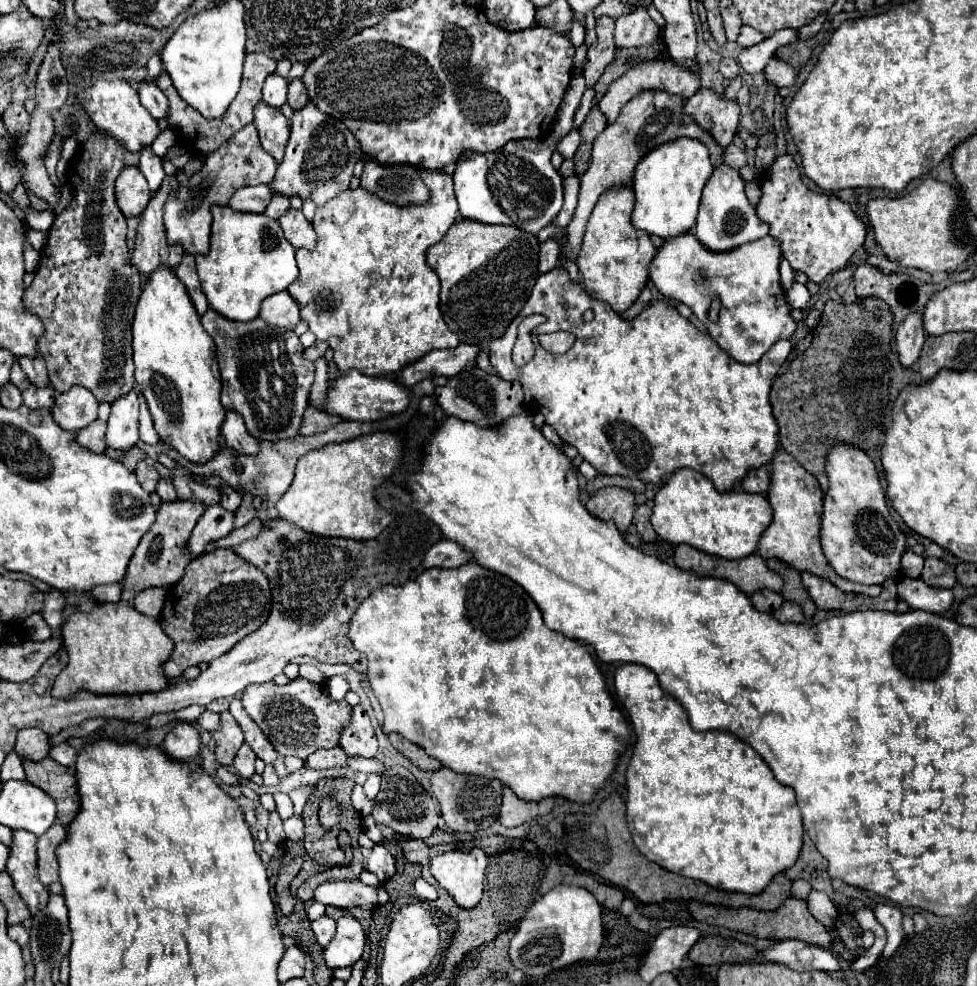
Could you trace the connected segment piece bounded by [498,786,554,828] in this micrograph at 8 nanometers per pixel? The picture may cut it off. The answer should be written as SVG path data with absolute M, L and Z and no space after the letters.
M508 786L502 790L502 806L500 806L500 824L506 828L522 826L540 816L546 816L554 806L554 798L544 798L540 802L524 802L520 800Z

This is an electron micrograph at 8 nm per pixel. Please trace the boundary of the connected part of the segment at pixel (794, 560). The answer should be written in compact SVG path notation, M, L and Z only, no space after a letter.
M778 450L778 454L772 458L770 470L772 470L772 480L770 480L770 490L768 490L768 502L774 510L774 520L760 538L758 554L762 554L766 560L768 558L782 560L782 562L790 564L792 568L796 568L798 572L810 572L814 576L820 576L844 592L878 596L882 592L882 586L860 586L860 584L848 582L848 580L840 578L834 572L834 568L828 564L828 560L820 548L820 516L822 516L824 492L818 488L818 480L810 472L806 472L784 450Z

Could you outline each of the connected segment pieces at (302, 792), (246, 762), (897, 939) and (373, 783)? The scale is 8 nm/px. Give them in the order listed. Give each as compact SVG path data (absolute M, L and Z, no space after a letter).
M304 786L304 788L300 788L300 790L294 790L294 792L290 792L290 798L292 798L292 802L294 802L294 814L302 814L302 810L304 810L304 806L306 806L306 802L308 802L308 794L314 790L314 786Z
M242 744L240 746L240 750L236 752L236 758L234 758L234 768L236 768L236 772L242 776L242 778L250 778L252 774L254 774L254 762L256 762L256 756L254 756L254 752L250 750L250 746L248 744Z
M876 904L874 906L874 916L876 920L886 928L888 932L888 942L882 950L882 958L890 960L892 954L898 950L900 942L904 940L904 930L902 930L902 912L896 906L890 904Z
M370 774L364 784L364 792L368 794L368 798L376 798L378 788L380 788L380 774Z

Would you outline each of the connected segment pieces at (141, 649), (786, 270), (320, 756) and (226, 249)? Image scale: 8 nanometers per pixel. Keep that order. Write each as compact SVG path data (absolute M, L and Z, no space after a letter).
M116 602L116 604L96 604L90 614L72 614L62 628L62 638L66 652L70 656L68 666L60 672L54 682L52 696L54 698L70 698L80 690L98 692L98 694L144 694L144 692L158 692L168 686L168 678L162 672L162 664L170 658L174 650L174 642L164 634L160 620L148 618L136 612L130 604Z
M782 258L782 264L780 264L780 280L782 280L784 290L788 290L794 284L794 276L796 276L796 272L790 268L788 260Z
M340 746L336 748L328 748L328 750L318 750L314 754L310 754L310 758L306 760L308 768L314 770L326 770L326 768L346 768L346 752L342 752Z
M214 206L212 216L214 222L212 222L212 236L210 236L210 252L206 256L196 258L202 292L206 294L210 308L214 308L220 316L226 316L230 320L242 320L242 322L254 320L260 312L260 304L264 298L280 290L286 290L296 280L298 266L294 260L294 248L290 248L290 242L284 238L278 220L272 220L266 214L244 214L228 206Z

